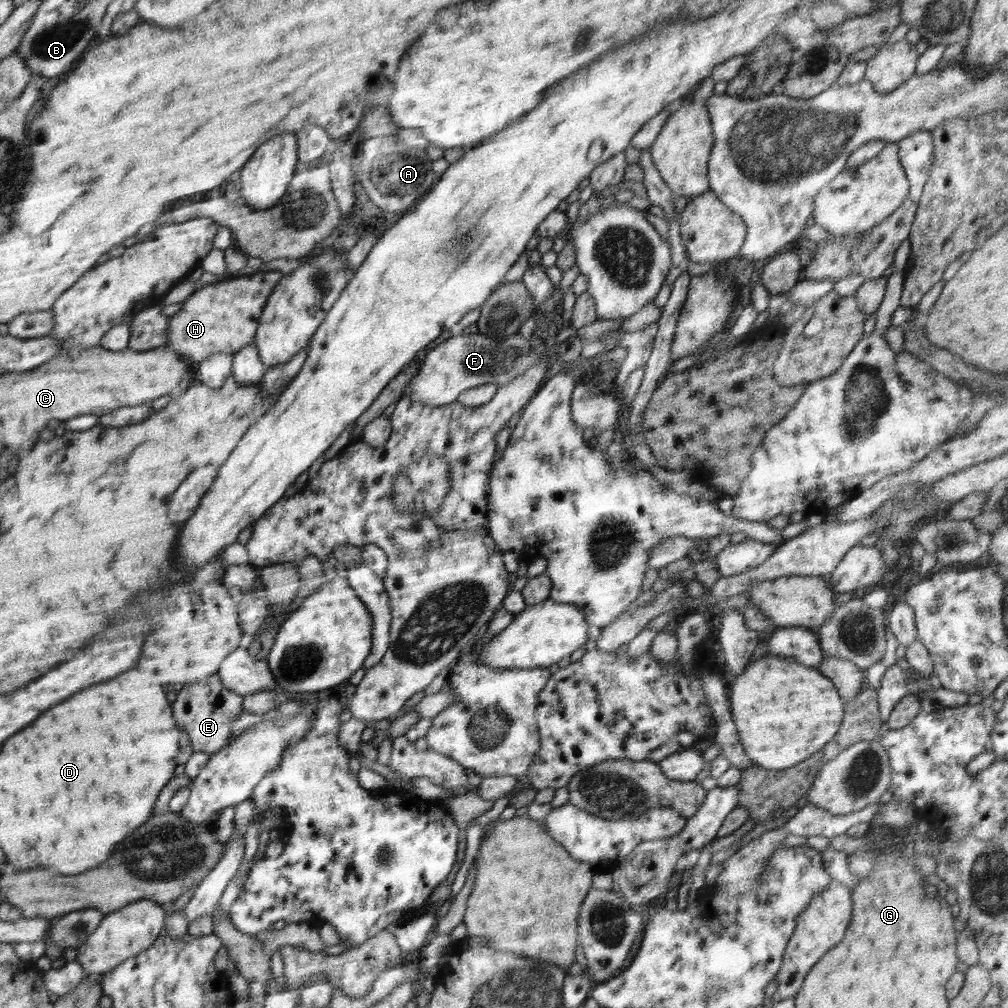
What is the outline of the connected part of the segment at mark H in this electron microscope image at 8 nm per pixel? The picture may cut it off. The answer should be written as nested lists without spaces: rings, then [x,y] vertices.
[[[264,269],[243,273],[228,280],[204,284],[182,302],[180,310],[171,316],[165,346],[192,365],[201,363],[216,352],[234,354],[255,339],[266,301],[282,278],[279,271]]]

